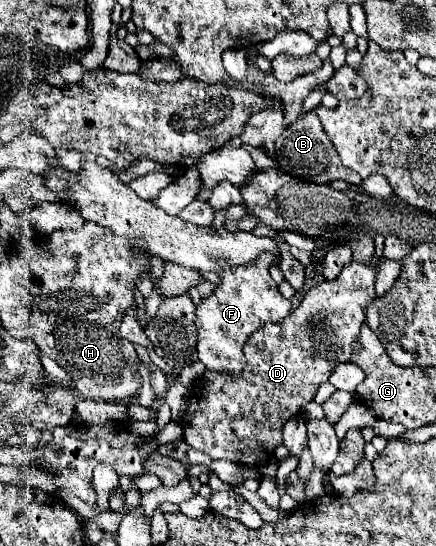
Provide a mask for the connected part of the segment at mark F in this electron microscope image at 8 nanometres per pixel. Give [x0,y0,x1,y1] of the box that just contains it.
[195,252,291,376]

